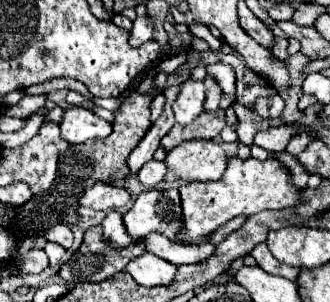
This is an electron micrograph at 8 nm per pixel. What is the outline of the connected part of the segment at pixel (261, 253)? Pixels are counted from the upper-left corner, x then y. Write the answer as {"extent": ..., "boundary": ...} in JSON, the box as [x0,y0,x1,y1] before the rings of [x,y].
{"extent":[250,244,300,280],"boundary":[[[258,244],[250,254],[254,256],[256,264],[258,264],[262,270],[266,270],[268,274],[278,274],[278,276],[284,276],[284,278],[288,278],[288,280],[296,280],[296,274],[300,272],[300,270],[294,268],[294,266],[288,266],[288,264],[278,262],[278,260],[270,254],[270,250],[268,250],[266,244]]]}

